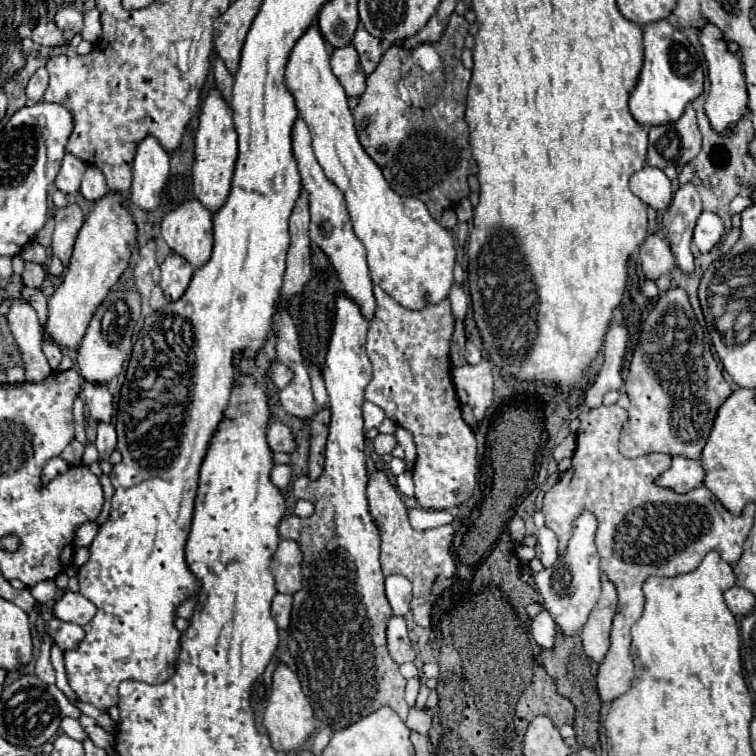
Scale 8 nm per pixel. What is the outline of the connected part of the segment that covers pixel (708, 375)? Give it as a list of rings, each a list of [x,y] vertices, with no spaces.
[[[672,287],[658,295],[632,355],[626,393],[632,403],[628,409],[628,423],[620,433],[620,453],[624,457],[636,459],[648,453],[690,459],[700,457],[710,437],[714,417],[722,401],[730,397],[732,387],[724,381],[712,357],[684,289]]]

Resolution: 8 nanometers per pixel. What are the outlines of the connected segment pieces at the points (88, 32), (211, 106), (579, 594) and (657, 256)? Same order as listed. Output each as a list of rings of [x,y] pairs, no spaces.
[[[92,9],[84,15],[84,29],[82,29],[82,37],[90,43],[96,43],[102,35],[102,25],[100,25],[100,13],[98,9]]]
[[[212,89],[206,97],[200,113],[200,125],[196,131],[196,159],[192,165],[192,191],[194,197],[210,211],[216,213],[230,193],[230,181],[238,155],[238,135],[232,123],[232,111],[218,89]]]
[[[584,511],[574,521],[574,535],[568,543],[568,553],[564,555],[564,559],[558,559],[556,565],[552,565],[550,569],[544,569],[540,575],[534,575],[534,583],[542,597],[544,607],[550,611],[552,619],[556,621],[558,625],[556,629],[566,637],[572,637],[582,631],[582,625],[586,625],[586,617],[590,615],[590,611],[594,609],[600,597],[600,587],[602,587],[600,567],[598,567],[600,561],[594,547],[596,525],[598,525],[596,517]]]
[[[648,235],[640,247],[642,271],[646,279],[656,281],[660,275],[668,275],[674,269],[674,255],[668,241],[660,235]]]

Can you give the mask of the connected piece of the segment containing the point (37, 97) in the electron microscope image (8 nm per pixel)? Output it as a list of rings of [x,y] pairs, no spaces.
[[[40,67],[28,81],[28,87],[26,87],[26,95],[34,101],[42,101],[42,95],[48,87],[48,71],[44,67]]]

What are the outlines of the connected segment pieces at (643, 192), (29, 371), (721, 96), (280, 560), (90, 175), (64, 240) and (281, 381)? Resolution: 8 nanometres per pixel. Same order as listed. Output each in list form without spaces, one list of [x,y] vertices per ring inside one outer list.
[[[646,165],[642,171],[636,171],[630,177],[630,189],[652,209],[668,209],[672,199],[672,183],[666,173],[658,167]]]
[[[16,299],[8,313],[8,325],[22,353],[22,363],[26,371],[26,381],[42,381],[52,369],[46,355],[42,353],[42,327],[38,315],[24,299]]]
[[[706,23],[698,31],[698,39],[702,43],[702,51],[708,63],[708,77],[710,77],[710,95],[706,99],[706,115],[710,117],[710,123],[716,131],[726,131],[732,123],[738,123],[742,113],[748,109],[748,93],[746,93],[746,83],[744,83],[744,71],[740,59],[728,51],[728,41],[722,37],[722,31],[716,25]]]
[[[280,539],[276,553],[270,559],[270,571],[276,579],[276,589],[280,593],[294,595],[302,585],[302,553],[296,541]]]
[[[88,165],[86,167],[86,173],[84,173],[82,185],[80,185],[80,193],[90,203],[102,199],[108,193],[106,179],[104,179],[104,175],[102,175],[102,171],[98,167],[94,167],[94,165]]]
[[[74,203],[64,209],[56,209],[54,221],[56,221],[56,227],[54,227],[54,237],[52,237],[52,253],[60,257],[64,265],[68,265],[76,235],[84,223],[84,213]]]
[[[272,333],[272,335],[268,337],[268,341],[266,341],[266,355],[268,355],[268,361],[270,361],[270,379],[272,379],[272,383],[274,383],[276,387],[286,387],[286,385],[292,381],[294,373],[292,373],[286,365],[282,365],[282,363],[278,361],[274,345],[276,345],[276,335]]]

